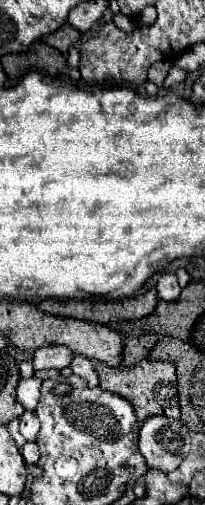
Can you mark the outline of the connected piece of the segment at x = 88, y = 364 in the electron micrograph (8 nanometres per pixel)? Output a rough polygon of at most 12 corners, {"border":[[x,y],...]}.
{"border":[[74,356],[70,368],[88,386],[98,386],[94,362]]}

